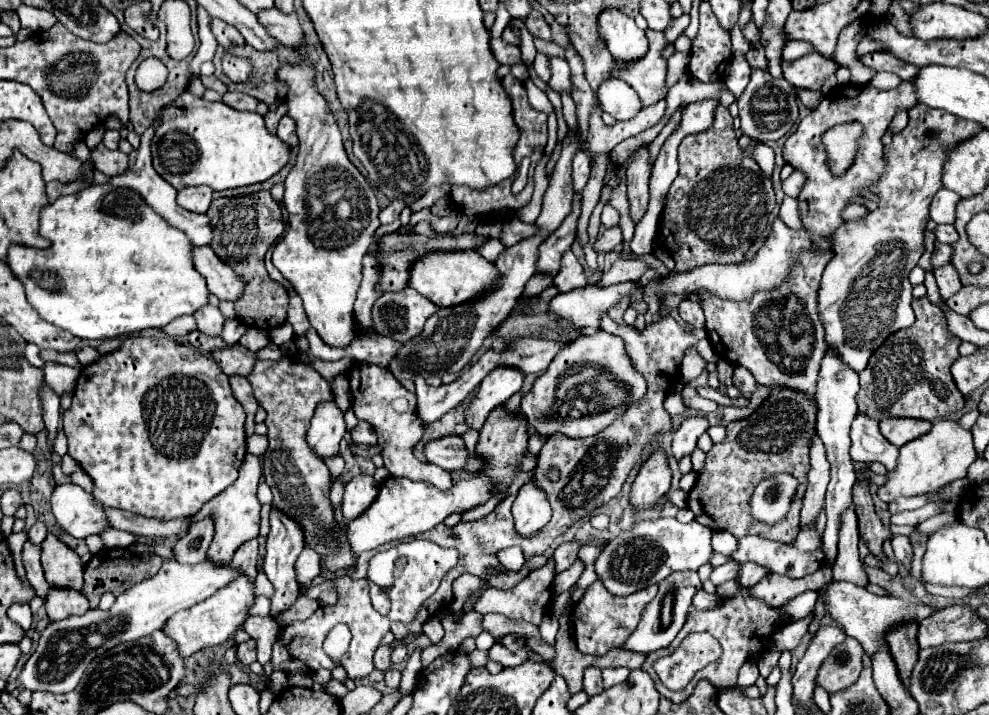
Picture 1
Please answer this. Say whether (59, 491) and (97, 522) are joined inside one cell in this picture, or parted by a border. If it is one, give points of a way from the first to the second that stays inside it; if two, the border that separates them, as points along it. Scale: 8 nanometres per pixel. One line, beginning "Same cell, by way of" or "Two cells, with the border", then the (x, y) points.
Same cell, by way of (80, 507)

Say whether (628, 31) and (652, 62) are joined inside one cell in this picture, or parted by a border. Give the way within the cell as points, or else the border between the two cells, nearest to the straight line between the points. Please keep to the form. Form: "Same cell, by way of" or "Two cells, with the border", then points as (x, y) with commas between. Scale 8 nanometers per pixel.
Two cells, with the border (613, 59), (619, 60), (621, 63), (629, 63), (632, 60), (644, 57), (649, 46), (645, 31)

